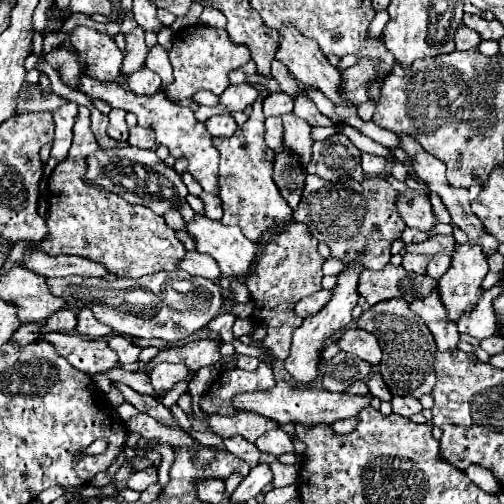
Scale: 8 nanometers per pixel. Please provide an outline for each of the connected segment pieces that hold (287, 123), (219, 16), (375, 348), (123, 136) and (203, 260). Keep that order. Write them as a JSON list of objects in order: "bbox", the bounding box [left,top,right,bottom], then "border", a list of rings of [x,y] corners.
[{"bbox":[282,112,314,166],"border":[[[288,112],[282,116],[284,120],[284,142],[286,146],[300,158],[300,162],[304,162],[304,166],[308,164],[310,156],[312,156],[312,144],[314,140],[310,138],[312,126],[300,118],[296,118],[294,112]]]},{"bbox":[200,7,226,28],"border":[[[212,7],[204,8],[202,14],[200,15],[200,22],[204,25],[216,28],[225,28],[226,26],[225,16],[219,10]]]},{"bbox":[336,328,382,364],"border":[[[348,328],[336,344],[340,346],[340,350],[350,352],[354,356],[360,356],[370,364],[378,364],[382,358],[376,336],[366,332],[366,330],[360,330],[360,328]]]},{"bbox":[106,108,128,144],"border":[[[112,108],[112,112],[108,114],[110,124],[108,124],[108,130],[106,130],[110,138],[114,138],[116,142],[122,142],[122,144],[128,140],[128,126],[126,126],[124,116],[126,116],[126,112],[124,112],[124,110]]]},{"bbox":[178,252,222,282],"border":[[[188,252],[184,256],[184,262],[180,262],[178,268],[188,272],[188,274],[194,274],[194,276],[210,278],[212,282],[220,282],[222,280],[220,266],[214,262],[214,258],[208,258],[206,254],[200,254],[200,252]]]}]

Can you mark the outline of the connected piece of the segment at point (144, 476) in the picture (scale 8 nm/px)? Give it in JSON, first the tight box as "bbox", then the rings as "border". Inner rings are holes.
{"bbox":[128,468,158,492],"border":[[[146,468],[146,470],[138,470],[134,472],[130,478],[128,478],[128,488],[130,490],[136,490],[136,492],[142,492],[146,490],[150,484],[158,482],[158,476],[156,476],[156,468]]]}

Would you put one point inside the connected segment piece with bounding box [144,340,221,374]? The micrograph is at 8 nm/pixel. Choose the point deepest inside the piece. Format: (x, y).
(199, 353)

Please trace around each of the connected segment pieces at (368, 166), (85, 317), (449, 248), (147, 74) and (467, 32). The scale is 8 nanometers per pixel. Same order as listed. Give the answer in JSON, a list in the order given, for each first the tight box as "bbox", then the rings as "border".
[{"bbox":[362,154,388,176],"border":[[[362,154],[362,170],[366,176],[384,176],[386,174],[388,160],[374,154]]]},{"bbox":[76,308,112,338],"border":[[[82,308],[82,310],[78,312],[78,326],[76,326],[76,332],[78,332],[78,334],[92,336],[92,338],[102,338],[102,336],[112,334],[112,328],[108,328],[108,324],[100,322],[100,320],[92,314],[92,310]]]},{"bbox":[406,234,456,256],"border":[[[438,234],[420,244],[406,246],[406,250],[414,252],[414,254],[448,254],[448,256],[452,256],[454,246],[456,246],[456,240],[452,234]]]},{"bbox":[126,68,160,94],"border":[[[140,68],[126,78],[128,88],[136,94],[156,94],[160,90],[160,76],[148,68]]]},{"bbox":[454,26,481,51],"border":[[[463,26],[458,28],[454,36],[454,42],[457,50],[468,51],[477,47],[481,42],[481,38],[477,32]]]}]

